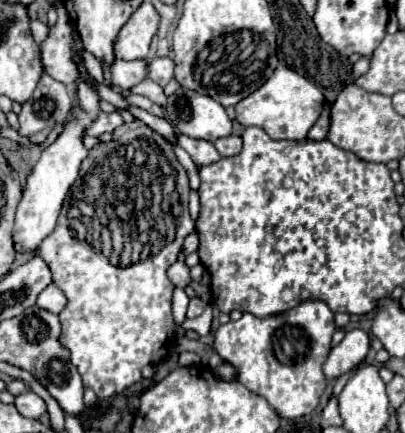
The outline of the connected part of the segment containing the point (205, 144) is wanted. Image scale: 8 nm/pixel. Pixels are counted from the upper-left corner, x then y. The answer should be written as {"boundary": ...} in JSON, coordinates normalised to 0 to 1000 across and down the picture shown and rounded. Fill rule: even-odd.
{"boundary":[[[440,309],[440,337],[449,337],[474,360],[484,383],[514,383],[514,379],[528,379],[543,370],[533,337],[514,323],[484,323],[484,319]]]}

